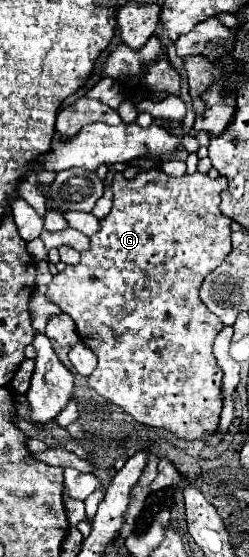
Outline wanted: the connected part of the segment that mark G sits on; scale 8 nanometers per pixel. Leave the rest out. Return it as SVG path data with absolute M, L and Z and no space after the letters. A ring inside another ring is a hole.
M163 170L139 172L133 180L125 180L123 174L117 172L115 178L113 178L111 188L113 188L113 194L115 194L113 196L113 208L111 208L111 214L101 220L101 230L95 236L91 236L91 250L81 252L81 262L79 264L67 266L63 272L53 276L53 280L49 284L49 290L47 290L47 298L51 302L55 302L63 312L67 312L73 318L83 344L87 344L95 352L99 364L93 370L93 374L87 378L87 382L93 390L97 390L109 402L121 406L127 414L135 416L135 420L145 424L145 426L165 428L181 440L197 440L205 432L215 432L217 430L221 408L223 408L221 396L219 396L221 394L223 372L217 366L217 360L213 356L213 340L223 330L223 322L205 308L205 304L199 298L199 288L201 288L203 278L209 272L213 272L231 250L231 230L229 230L229 226L231 226L233 220L225 218L219 210L221 192L227 188L227 180L223 176L213 180L207 174L199 174L199 172L185 174L181 178L171 178Z

